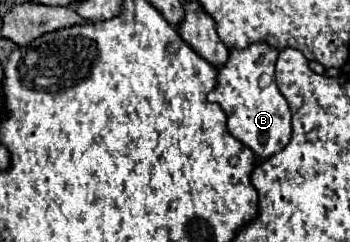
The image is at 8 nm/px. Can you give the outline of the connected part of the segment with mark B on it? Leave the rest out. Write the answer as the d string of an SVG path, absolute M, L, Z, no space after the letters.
M262 42L252 44L246 50L230 50L226 66L218 70L218 86L214 92L210 92L210 100L218 102L228 114L230 134L238 138L244 146L252 148L252 152L262 160L284 150L292 138L292 112L286 98L280 94L276 82L272 82L268 88L258 86L262 74L274 74L276 58L278 50Z

